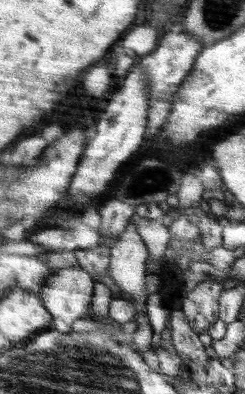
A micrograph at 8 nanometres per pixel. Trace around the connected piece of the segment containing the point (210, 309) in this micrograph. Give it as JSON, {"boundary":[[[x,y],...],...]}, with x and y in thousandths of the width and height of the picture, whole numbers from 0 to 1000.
{"boundary":[[[869,708],[812,716],[747,759],[743,794],[759,820],[804,848],[841,840],[853,825],[894,805],[894,759],[914,739],[906,718]]]}

